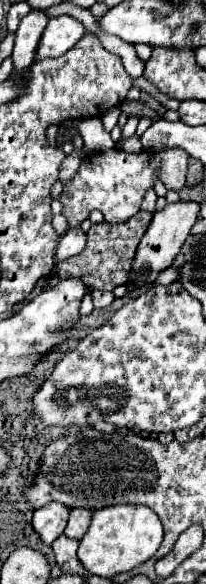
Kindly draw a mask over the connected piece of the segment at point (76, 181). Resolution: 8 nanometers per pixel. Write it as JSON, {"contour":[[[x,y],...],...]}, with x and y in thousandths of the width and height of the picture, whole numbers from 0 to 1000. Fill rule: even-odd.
{"contour":[[[519,255],[500,262],[432,262],[403,269],[374,296],[345,310],[306,313],[286,344],[306,351],[306,368],[335,389],[383,389],[451,358],[510,368],[519,382],[597,382],[684,358],[684,344],[714,324],[752,320],[752,300],[791,310],[811,324],[879,327],[898,320],[917,265],[888,255],[791,255],[762,262],[684,259],[665,265],[607,262],[597,255]]]}

